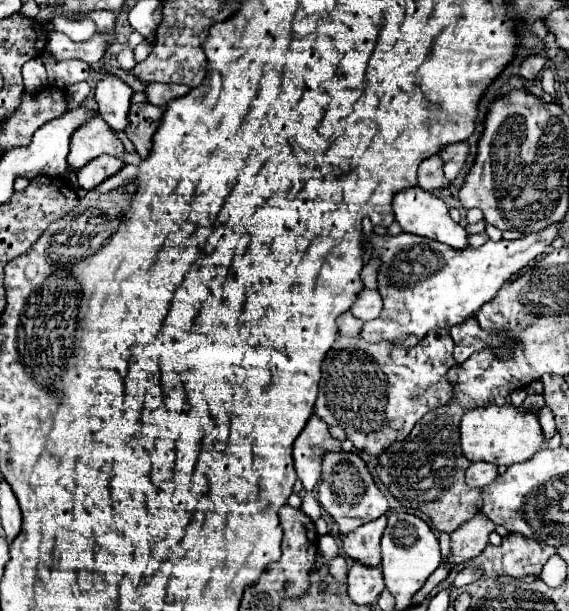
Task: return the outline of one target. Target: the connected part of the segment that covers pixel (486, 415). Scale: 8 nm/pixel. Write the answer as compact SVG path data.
M486 404L482 408L468 410L462 416L460 422L460 446L462 446L462 456L466 456L470 462L492 462L496 466L512 466L516 462L526 462L530 460L544 444L544 434L540 428L538 418L522 408L522 406L496 406L496 404Z

